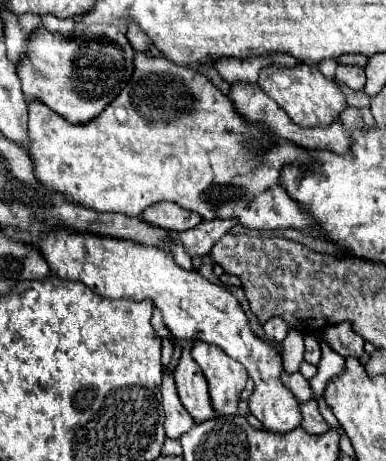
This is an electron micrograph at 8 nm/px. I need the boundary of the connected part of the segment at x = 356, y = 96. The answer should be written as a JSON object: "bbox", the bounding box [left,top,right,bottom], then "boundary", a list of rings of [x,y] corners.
{"bbox":[337,83,369,109],"boundary":[[[337,83],[339,87],[341,87],[341,91],[345,93],[345,97],[347,97],[347,105],[351,105],[351,107],[357,107],[357,109],[363,109],[363,107],[369,107],[369,95],[365,93],[365,91],[353,91],[353,89],[349,89],[349,87],[345,87],[345,85],[341,85],[341,83]]]}

